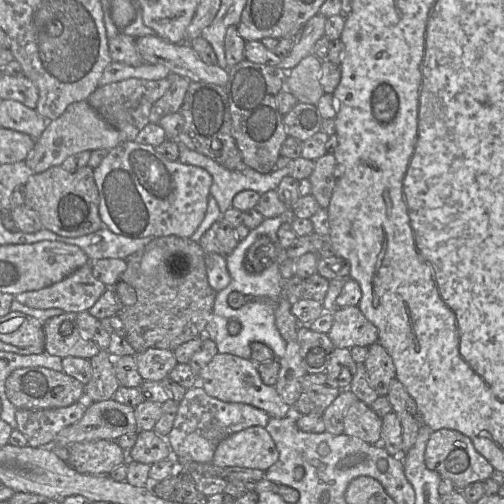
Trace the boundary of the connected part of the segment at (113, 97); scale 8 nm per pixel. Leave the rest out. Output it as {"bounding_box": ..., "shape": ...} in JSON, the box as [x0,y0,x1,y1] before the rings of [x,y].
{"bounding_box":[86,74,176,142],"shape":[[[170,74],[159,80],[128,78],[103,86],[99,85],[86,101],[108,124],[117,129],[120,142],[135,141],[138,133],[149,123],[153,104],[171,86],[173,75],[176,74]]]}

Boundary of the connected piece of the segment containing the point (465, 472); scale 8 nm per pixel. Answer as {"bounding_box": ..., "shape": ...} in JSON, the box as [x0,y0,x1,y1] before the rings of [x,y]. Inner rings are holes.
{"bounding_box":[425,428,494,491],"shape":[[[447,428],[433,431],[426,445],[425,464],[429,470],[437,472],[442,479],[450,479],[457,491],[474,482],[483,482],[491,477],[494,467],[475,448],[466,435]]]}

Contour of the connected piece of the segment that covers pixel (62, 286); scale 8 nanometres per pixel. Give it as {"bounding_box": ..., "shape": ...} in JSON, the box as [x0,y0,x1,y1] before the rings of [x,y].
{"bounding_box":[15,262,107,312],"shape":[[[88,262],[63,280],[40,290],[15,295],[23,305],[34,309],[57,308],[64,312],[88,311],[107,289],[92,273]]]}

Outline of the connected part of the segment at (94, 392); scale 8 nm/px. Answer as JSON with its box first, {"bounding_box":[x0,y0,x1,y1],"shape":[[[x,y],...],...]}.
{"bounding_box":[84,349,120,402],"shape":[[[100,349],[89,361],[92,377],[84,385],[84,393],[88,394],[94,402],[112,399],[120,386],[115,374],[114,358],[107,350]]]}

